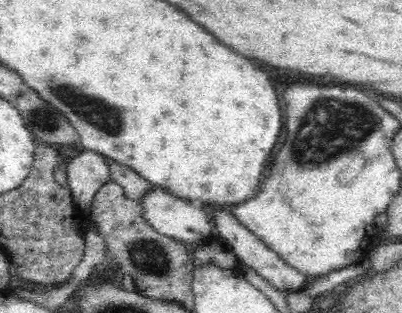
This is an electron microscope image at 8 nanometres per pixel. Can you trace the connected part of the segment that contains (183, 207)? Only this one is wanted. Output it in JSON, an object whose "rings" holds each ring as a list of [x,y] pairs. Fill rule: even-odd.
{"rings":[[[163,187],[152,188],[140,201],[147,222],[155,231],[161,234],[179,240],[182,243],[197,242],[201,244],[215,238],[212,218],[205,214],[203,208],[197,208],[197,206],[193,206],[191,201],[167,193]]]}

